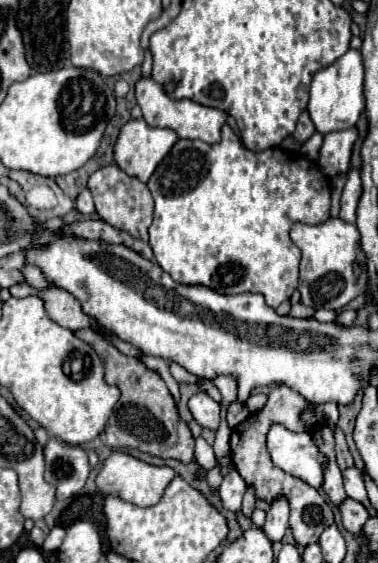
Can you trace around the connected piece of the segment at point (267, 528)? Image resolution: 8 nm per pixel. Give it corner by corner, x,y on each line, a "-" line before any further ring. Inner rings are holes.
276,499
270,505
270,511
266,513
266,525
264,525
264,533
268,535
268,539
272,543
282,541
286,529
288,529
288,501
286,499

